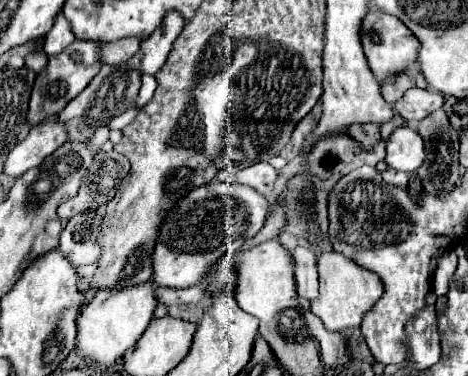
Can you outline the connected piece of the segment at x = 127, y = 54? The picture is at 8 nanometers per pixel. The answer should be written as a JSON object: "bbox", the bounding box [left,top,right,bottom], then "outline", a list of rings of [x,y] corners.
{"bbox":[101,38,141,64],"outline":[[[123,38],[117,42],[109,42],[109,44],[101,44],[101,60],[105,64],[125,64],[129,62],[141,48],[141,40],[139,38]]]}

